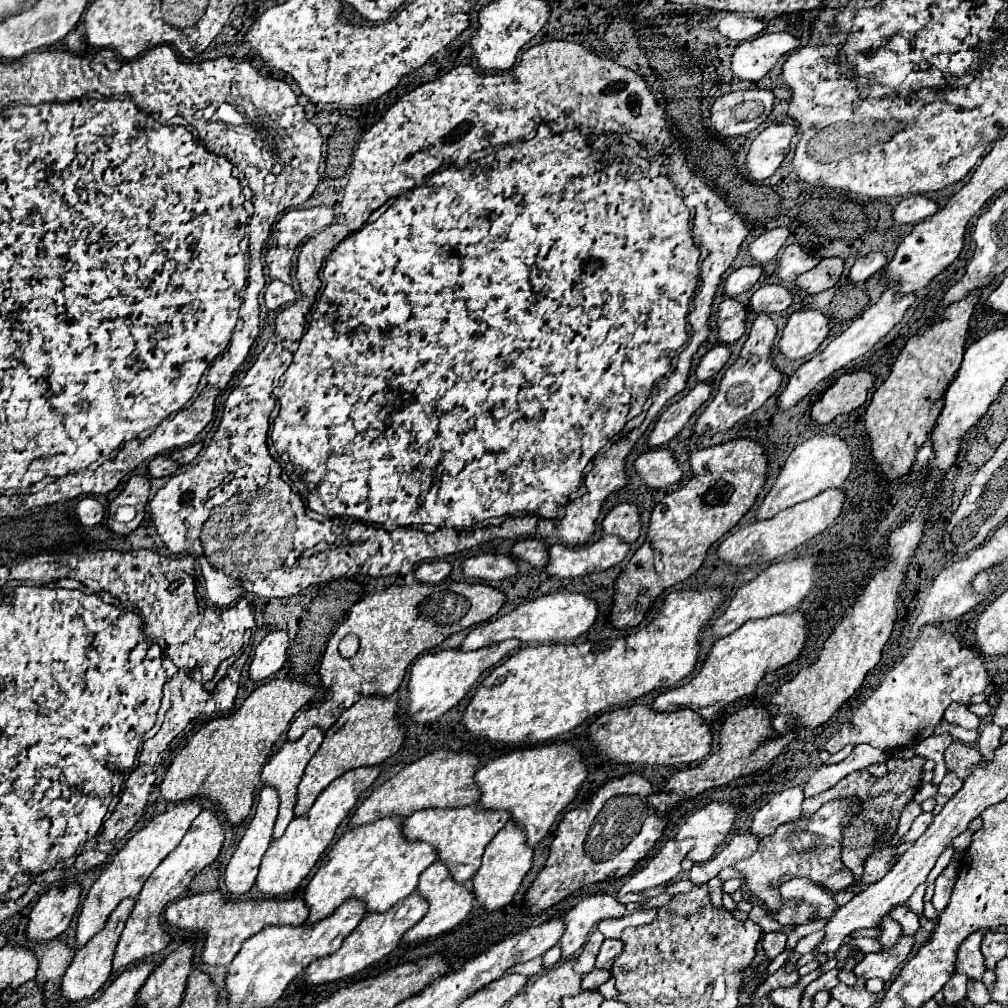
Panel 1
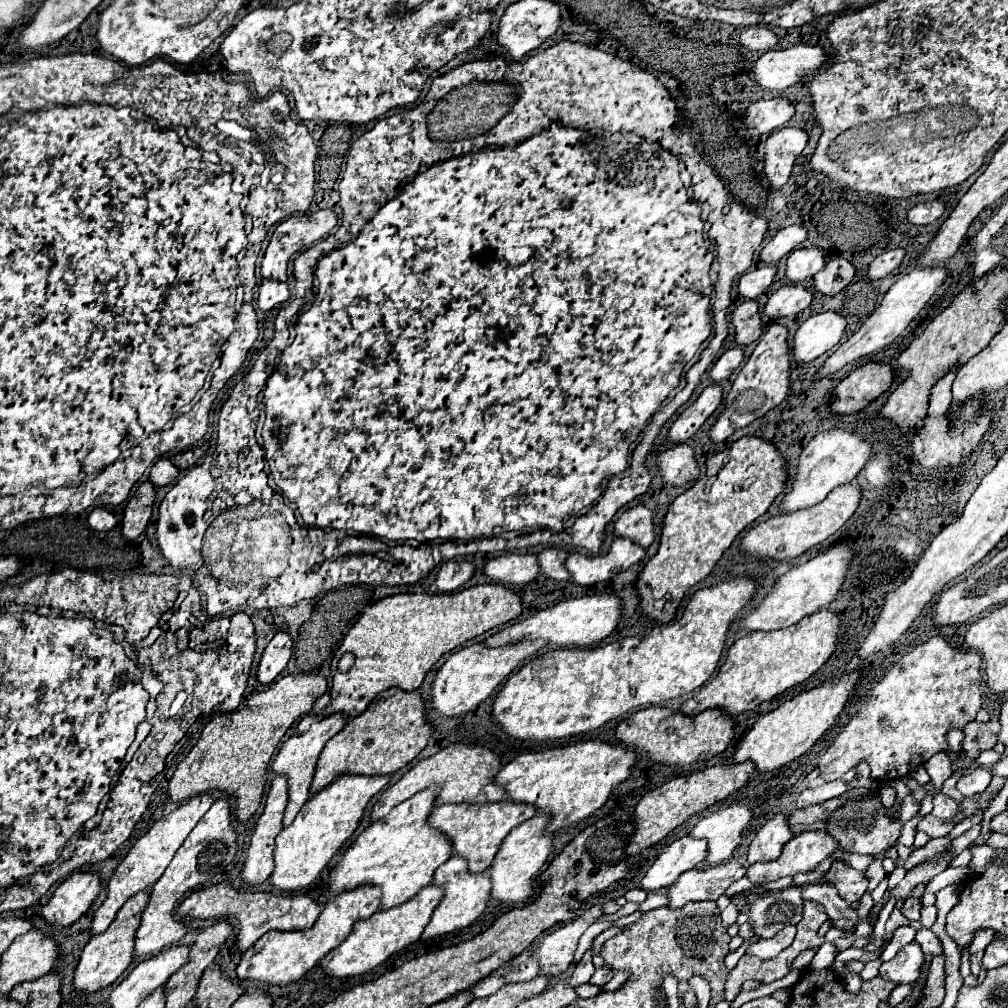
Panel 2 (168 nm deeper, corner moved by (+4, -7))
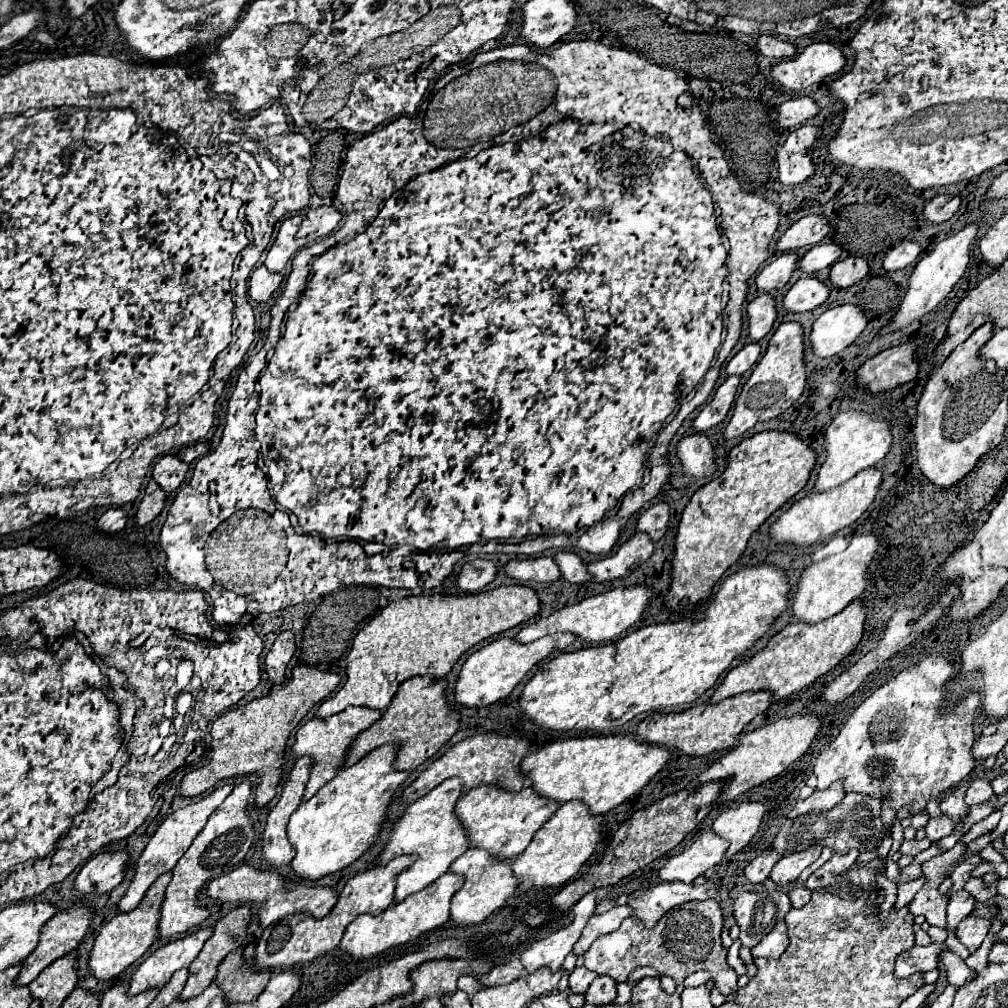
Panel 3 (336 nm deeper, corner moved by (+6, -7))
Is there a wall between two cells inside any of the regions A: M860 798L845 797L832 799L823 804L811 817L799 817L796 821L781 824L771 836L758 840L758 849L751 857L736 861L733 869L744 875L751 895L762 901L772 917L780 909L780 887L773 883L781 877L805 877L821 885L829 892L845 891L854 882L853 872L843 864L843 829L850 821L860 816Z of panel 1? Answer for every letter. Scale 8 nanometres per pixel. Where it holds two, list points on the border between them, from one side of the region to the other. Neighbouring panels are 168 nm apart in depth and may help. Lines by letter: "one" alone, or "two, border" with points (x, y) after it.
A: one

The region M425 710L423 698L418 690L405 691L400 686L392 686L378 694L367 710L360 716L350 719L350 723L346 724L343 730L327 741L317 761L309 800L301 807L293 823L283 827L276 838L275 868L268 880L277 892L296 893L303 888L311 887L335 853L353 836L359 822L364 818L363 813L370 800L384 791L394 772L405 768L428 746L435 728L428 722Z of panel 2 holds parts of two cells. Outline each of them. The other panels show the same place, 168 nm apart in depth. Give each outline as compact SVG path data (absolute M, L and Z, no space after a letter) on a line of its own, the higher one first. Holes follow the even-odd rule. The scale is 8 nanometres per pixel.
M392 686L378 694L373 703L360 716L350 719L338 734L327 741L320 752L310 795L319 792L342 774L366 776L393 775L405 768L419 755L435 732L428 722L423 698L418 690L405 691L400 686Z
M342 774L331 785L310 795L301 807L293 823L283 827L277 835L274 863L270 884L282 893L296 893L311 887L331 862L335 853L342 849L353 836L370 800L382 793L391 780L391 775L366 776Z

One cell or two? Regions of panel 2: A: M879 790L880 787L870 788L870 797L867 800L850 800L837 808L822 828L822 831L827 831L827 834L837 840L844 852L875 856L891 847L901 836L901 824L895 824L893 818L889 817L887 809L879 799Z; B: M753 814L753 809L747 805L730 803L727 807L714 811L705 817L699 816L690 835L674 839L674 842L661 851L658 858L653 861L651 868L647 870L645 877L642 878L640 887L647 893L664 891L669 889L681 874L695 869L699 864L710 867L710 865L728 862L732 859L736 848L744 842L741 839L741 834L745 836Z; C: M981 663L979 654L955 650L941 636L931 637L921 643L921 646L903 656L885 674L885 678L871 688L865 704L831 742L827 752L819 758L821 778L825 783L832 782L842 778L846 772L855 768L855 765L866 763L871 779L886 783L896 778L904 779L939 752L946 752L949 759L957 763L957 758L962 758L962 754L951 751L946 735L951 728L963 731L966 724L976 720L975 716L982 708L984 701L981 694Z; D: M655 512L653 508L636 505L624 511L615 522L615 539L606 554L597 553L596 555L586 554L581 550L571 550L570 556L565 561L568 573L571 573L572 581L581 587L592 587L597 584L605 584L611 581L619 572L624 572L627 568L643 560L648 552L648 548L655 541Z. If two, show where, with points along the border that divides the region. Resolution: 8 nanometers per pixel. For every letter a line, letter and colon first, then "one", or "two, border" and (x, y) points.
A: one
B: two, border (689, 835), (703, 838), (707, 843), (707, 853), (702, 863)
C: one
D: two, border (616, 537), (632, 539), (647, 549)

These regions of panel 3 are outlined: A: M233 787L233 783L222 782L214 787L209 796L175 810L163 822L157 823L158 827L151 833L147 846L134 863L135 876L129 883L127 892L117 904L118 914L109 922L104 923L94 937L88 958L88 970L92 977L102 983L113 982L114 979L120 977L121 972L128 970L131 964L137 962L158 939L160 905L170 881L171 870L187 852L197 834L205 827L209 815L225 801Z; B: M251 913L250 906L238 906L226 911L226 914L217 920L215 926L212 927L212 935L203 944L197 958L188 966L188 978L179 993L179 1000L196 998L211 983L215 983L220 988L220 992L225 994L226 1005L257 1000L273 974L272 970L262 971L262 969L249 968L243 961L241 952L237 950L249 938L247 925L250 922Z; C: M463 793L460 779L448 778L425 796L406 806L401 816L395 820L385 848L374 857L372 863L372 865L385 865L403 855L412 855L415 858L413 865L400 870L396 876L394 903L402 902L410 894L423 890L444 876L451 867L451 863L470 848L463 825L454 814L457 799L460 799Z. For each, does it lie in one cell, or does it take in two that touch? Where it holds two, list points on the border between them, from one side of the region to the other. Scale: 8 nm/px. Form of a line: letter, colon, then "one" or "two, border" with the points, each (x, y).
A: two, border (170, 872), (159, 875), (144, 891), (144, 894), (133, 909), (124, 913), (118, 913)
B: two, border (236, 950), (232, 950), (217, 965), (216, 973), (211, 980), (212, 982)
C: one

